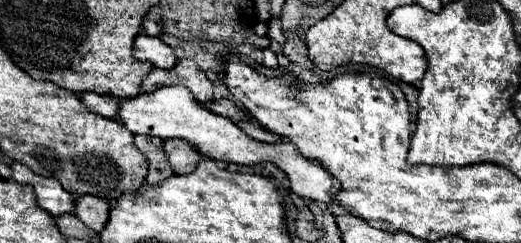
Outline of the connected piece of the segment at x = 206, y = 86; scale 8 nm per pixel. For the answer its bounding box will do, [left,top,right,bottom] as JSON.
[142,59,214,105]

